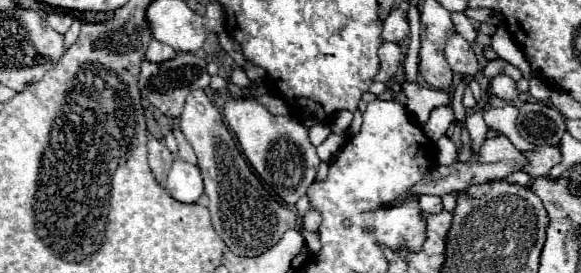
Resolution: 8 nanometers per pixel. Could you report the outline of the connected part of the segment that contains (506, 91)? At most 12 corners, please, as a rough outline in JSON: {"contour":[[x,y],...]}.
{"contour":[[509,76],[491,80],[491,96],[505,102],[517,100],[519,92]]}

